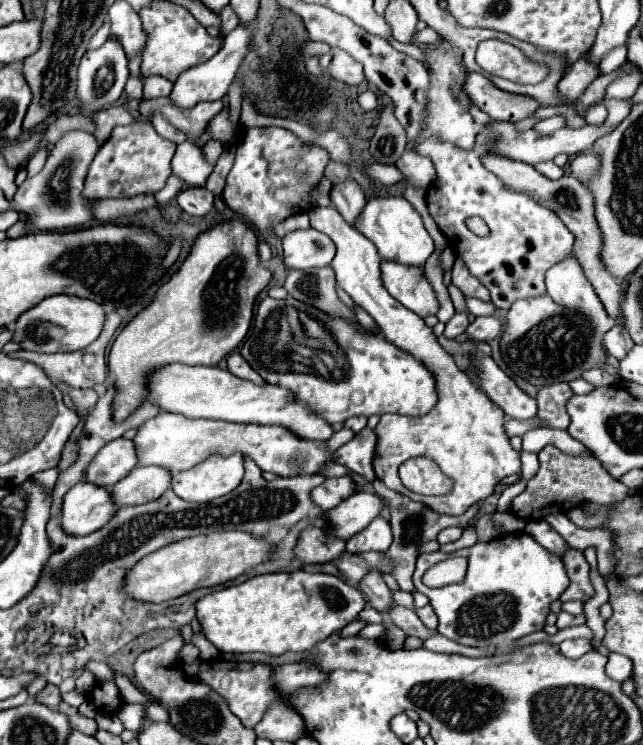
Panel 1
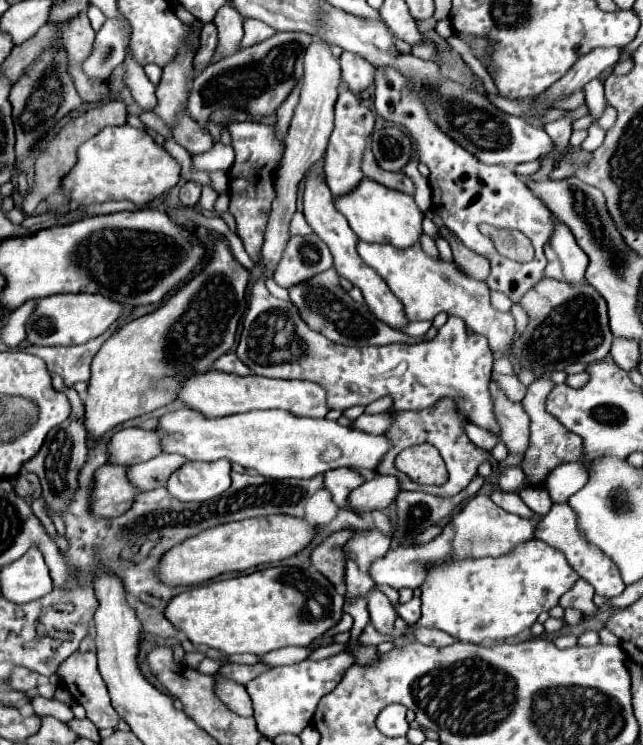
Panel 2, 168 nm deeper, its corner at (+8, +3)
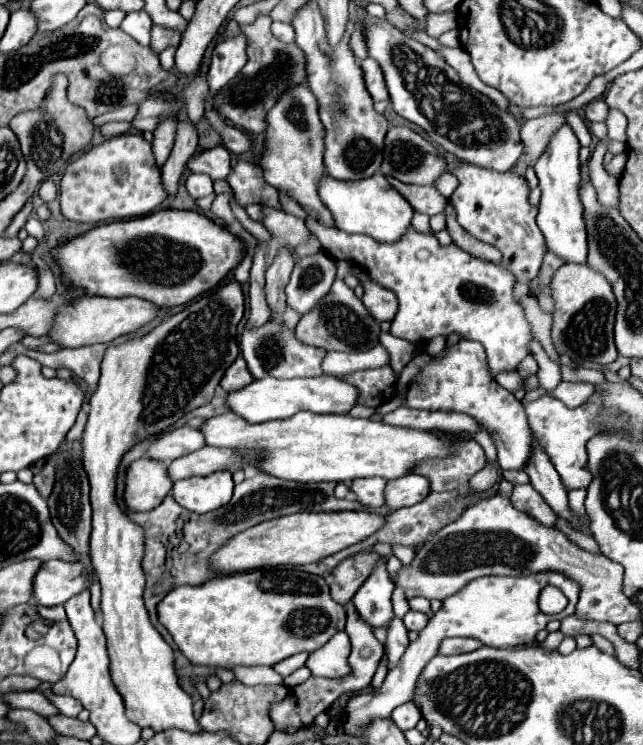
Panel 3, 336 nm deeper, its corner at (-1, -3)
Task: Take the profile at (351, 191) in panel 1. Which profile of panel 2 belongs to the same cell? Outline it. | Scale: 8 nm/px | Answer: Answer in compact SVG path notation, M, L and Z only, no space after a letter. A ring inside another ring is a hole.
M339 85L339 97L335 103L335 129L329 137L329 145L327 145L327 151L323 157L325 181L335 197L349 193L363 179L361 159L367 149L367 139L369 139L373 127L375 127L375 115L365 105L365 101L361 101L359 95L351 93L351 89L347 89L347 85Z

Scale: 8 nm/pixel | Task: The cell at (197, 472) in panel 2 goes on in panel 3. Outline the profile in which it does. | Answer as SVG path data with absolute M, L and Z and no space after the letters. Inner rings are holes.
M216 471L206 477L180 479L172 487L178 505L194 513L208 513L232 499L234 481L230 471Z

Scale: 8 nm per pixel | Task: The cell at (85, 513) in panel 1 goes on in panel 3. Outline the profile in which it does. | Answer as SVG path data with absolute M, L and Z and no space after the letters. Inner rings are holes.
M138 459L126 471L124 503L130 511L152 511L168 495L172 481L166 477L166 463Z

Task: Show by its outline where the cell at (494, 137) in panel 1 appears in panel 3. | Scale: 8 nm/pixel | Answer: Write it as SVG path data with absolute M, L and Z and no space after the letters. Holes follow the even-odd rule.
M364 15L356 23L364 31L368 57L376 59L384 71L394 111L422 127L430 139L442 145L460 161L476 163L494 171L512 169L524 155L518 119L490 101L486 95L464 85L460 75L430 47L406 37L386 19Z

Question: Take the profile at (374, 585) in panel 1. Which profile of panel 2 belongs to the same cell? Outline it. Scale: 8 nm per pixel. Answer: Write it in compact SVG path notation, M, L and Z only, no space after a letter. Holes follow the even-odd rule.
M373 589L369 595L369 613L371 613L371 625L375 625L379 633L385 635L393 633L393 623L397 615L391 601L379 589Z

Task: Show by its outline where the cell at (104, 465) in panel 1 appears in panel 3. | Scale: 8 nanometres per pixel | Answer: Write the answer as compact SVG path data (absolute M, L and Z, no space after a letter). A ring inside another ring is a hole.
M178 427L172 431L164 431L158 435L152 445L146 451L148 459L158 459L158 461L172 461L176 457L182 457L186 453L192 453L200 447L204 447L204 437L198 429L192 427Z

